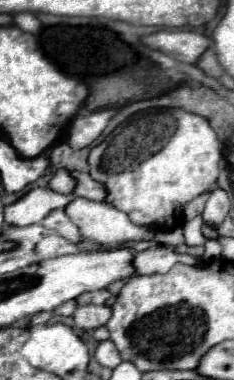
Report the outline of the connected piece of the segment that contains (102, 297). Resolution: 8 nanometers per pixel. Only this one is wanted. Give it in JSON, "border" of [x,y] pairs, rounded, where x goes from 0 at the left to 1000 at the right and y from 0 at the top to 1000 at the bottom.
{"border":[[[406,763],[406,768],[363,768],[346,784],[329,784],[338,800],[449,800],[483,774],[466,763]]]}

